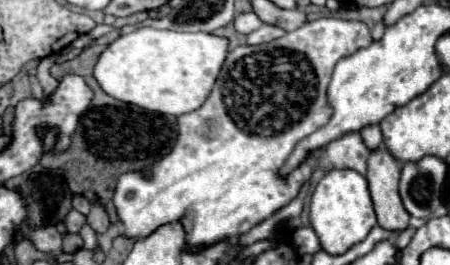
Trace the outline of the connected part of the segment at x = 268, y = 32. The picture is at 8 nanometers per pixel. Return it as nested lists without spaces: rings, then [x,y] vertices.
[[[261,25],[257,31],[253,31],[251,35],[247,35],[247,45],[261,45],[261,43],[269,43],[271,39],[279,39],[283,37],[285,31],[273,25]]]

